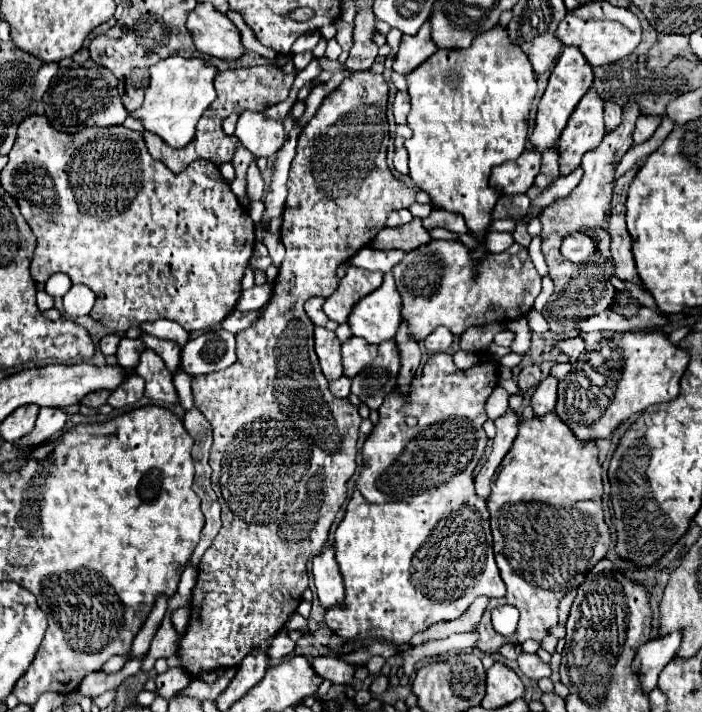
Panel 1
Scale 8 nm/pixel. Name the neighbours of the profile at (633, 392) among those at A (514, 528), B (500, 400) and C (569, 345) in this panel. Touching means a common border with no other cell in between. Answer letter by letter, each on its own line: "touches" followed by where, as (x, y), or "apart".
A: touches (570, 428)
B: apart
C: touches (584, 345)

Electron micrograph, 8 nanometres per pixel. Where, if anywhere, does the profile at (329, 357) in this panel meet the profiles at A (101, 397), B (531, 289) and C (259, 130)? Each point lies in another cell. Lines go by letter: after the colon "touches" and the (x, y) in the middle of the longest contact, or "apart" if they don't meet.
A: apart
B: apart
C: apart

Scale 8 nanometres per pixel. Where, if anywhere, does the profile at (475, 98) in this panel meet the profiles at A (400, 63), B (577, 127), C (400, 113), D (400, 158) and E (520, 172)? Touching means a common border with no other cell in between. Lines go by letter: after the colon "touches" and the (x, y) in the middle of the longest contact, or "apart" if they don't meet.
A: touches (422, 62)
B: apart
C: touches (409, 106)
D: touches (407, 158)
E: touches (498, 164)

